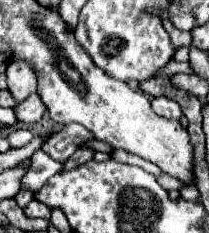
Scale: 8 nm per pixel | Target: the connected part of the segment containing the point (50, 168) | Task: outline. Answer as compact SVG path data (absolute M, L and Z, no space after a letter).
M39 149L37 153L33 153L29 157L29 169L27 169L25 177L21 179L21 189L37 193L37 189L41 189L41 185L45 185L45 181L49 177L59 173L61 167L63 167L63 163L53 161L45 151Z

